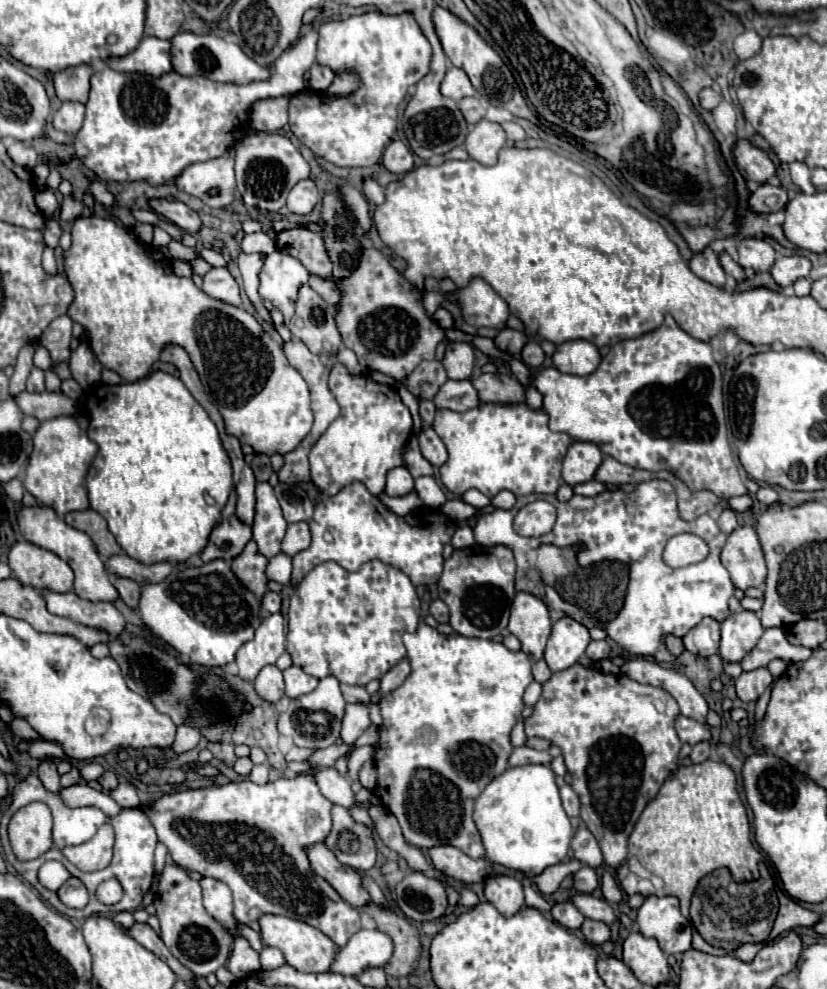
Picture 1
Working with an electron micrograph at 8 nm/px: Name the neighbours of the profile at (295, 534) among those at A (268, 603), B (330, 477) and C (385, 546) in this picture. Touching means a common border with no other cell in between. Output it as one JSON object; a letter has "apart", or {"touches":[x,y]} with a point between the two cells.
{"A":"apart","B":"apart","C":{"touches":[309,544]}}

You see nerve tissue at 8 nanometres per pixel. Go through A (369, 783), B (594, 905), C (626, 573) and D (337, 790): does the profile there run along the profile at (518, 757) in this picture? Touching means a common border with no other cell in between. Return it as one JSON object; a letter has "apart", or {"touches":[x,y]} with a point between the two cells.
{"A":"apart","B":"apart","C":"apart","D":"apart"}

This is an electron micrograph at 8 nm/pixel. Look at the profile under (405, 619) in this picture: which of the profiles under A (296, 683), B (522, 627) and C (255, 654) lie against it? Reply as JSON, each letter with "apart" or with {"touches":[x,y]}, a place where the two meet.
{"A":{"touches":[306,672]},"B":"apart","C":{"touches":[286,634]}}

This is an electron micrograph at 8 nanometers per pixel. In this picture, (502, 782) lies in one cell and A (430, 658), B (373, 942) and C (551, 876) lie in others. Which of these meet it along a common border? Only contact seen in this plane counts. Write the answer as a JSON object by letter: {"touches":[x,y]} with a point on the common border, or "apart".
{"A":{"touches":[473,806]},"B":"apart","C":{"touches":[549,865]}}

